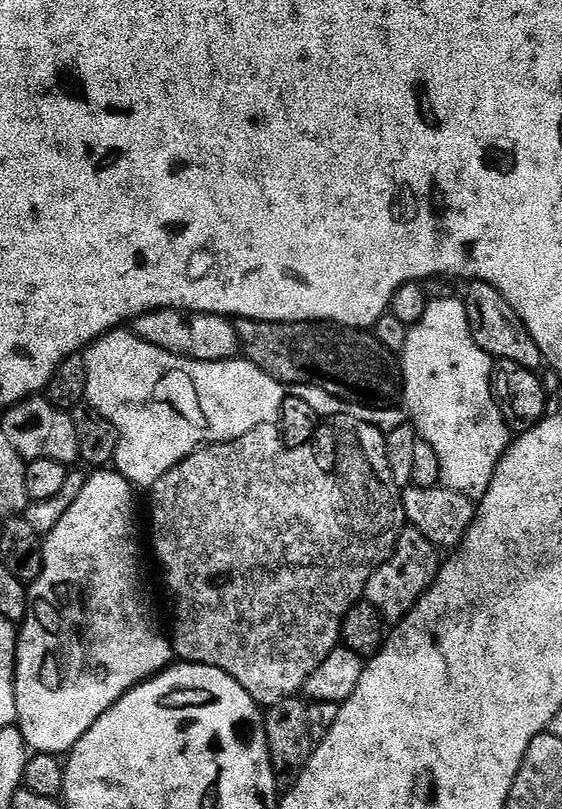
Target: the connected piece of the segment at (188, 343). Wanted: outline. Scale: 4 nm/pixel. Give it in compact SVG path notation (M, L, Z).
M158 310L139 316L134 321L134 331L138 338L142 338L142 342L150 342L150 346L158 346L158 350L166 350L187 360L218 362L233 359L238 352L234 324L226 316L201 316L198 312Z

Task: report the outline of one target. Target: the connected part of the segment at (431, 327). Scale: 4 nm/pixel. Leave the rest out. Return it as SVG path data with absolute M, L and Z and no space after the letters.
M429 299L425 313L416 324L407 329L408 337L398 367L402 373L402 404L407 419L416 429L419 439L434 446L438 454L440 484L478 502L486 494L494 476L494 470L510 443L510 429L502 418L498 406L492 397L493 357L487 356L474 342L470 334L463 299Z

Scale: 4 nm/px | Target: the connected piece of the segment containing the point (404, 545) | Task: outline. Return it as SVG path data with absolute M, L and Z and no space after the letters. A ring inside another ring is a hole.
M411 526L401 531L389 557L376 568L368 580L368 585L364 588L363 599L380 612L381 620L399 622L420 601L421 596L428 591L436 578L440 562L434 555L436 555L435 551L428 540Z

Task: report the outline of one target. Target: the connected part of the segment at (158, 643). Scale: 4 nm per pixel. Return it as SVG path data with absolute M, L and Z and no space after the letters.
M96 470L85 479L82 494L74 498L70 510L62 514L58 526L50 530L42 540L42 566L38 578L33 580L27 589L28 609L25 612L23 623L18 628L16 641L16 724L27 747L33 753L40 753L53 757L63 757L71 752L75 744L80 741L82 734L118 702L134 686L143 680L151 680L153 676L163 672L169 664L173 663L174 653L172 641L160 629L156 616L152 613L152 604L144 593L144 564L140 561L140 532L136 529L136 496L133 485L129 484L119 472L115 470Z

